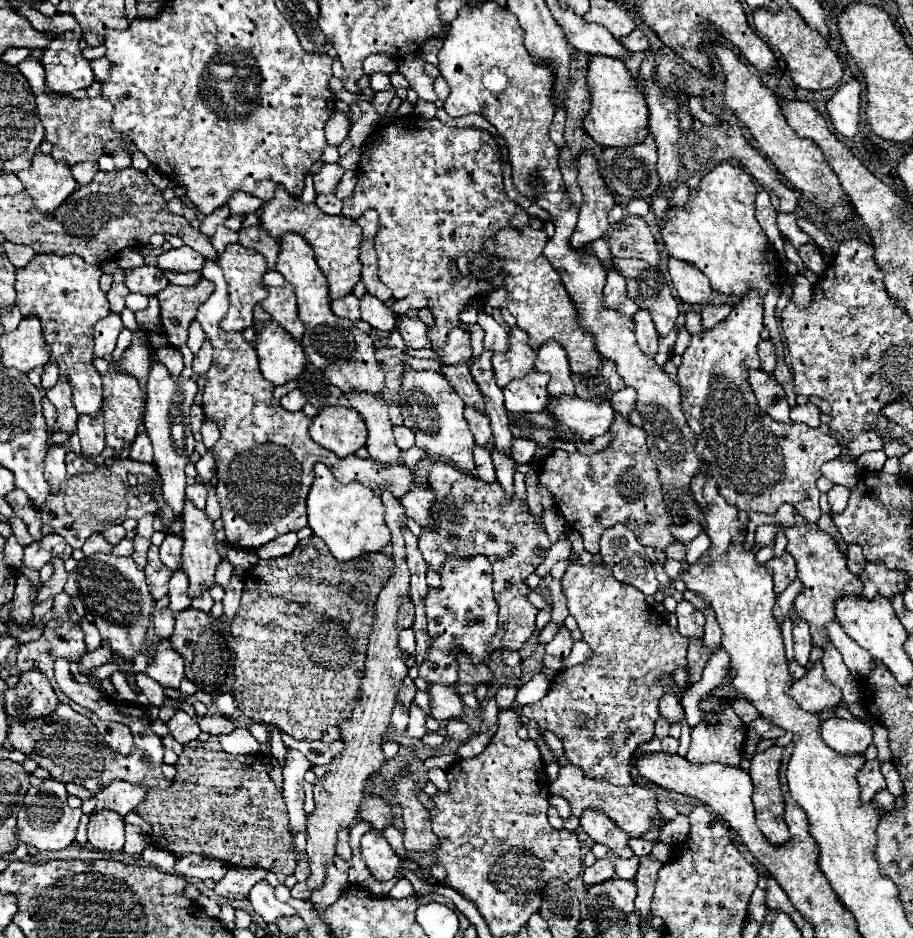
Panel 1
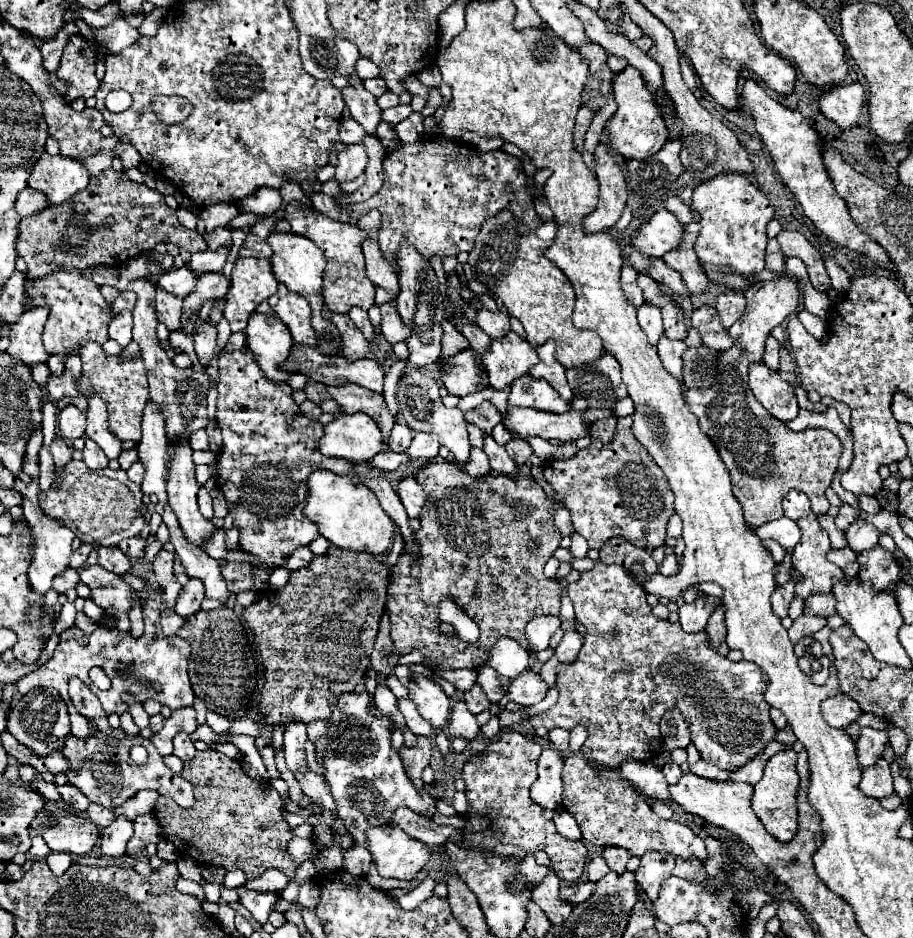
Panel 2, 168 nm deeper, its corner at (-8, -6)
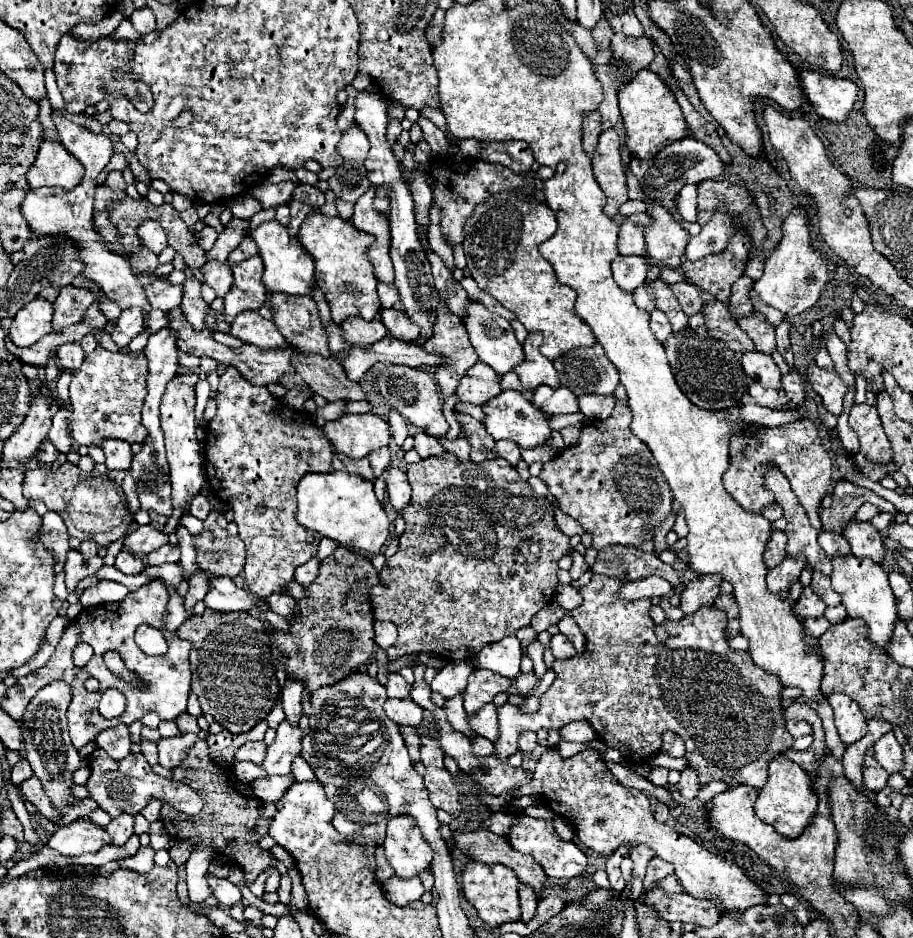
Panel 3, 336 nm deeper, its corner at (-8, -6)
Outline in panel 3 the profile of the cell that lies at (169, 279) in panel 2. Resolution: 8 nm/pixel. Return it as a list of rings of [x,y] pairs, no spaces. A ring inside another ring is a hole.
[[[154,280],[144,286],[146,298],[154,310],[170,312],[180,306],[180,286],[172,286],[166,280]]]

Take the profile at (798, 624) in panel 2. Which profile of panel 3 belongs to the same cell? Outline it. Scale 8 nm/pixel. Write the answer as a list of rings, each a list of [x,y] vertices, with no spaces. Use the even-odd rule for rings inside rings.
[[[806,586],[800,594],[798,604],[794,606],[794,614],[798,620],[806,620],[806,618],[814,618],[814,616],[822,616],[826,610],[826,604],[822,602],[822,598],[812,590],[812,586]]]

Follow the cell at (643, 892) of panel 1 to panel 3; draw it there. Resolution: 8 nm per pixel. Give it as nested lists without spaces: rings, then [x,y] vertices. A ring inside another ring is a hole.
[[[652,858],[650,864],[648,864],[648,872],[646,872],[646,878],[644,878],[644,886],[646,888],[654,888],[662,878],[666,878],[668,874],[674,874],[674,866],[664,862],[662,858]]]

